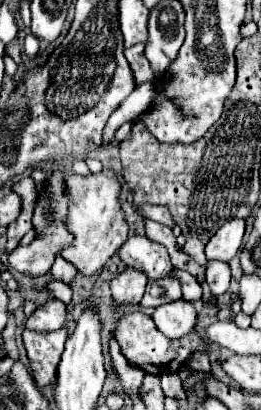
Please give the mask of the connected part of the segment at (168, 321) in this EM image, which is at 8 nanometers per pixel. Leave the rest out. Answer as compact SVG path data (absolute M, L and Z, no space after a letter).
M179 299L179 301L157 307L153 313L153 321L165 337L181 339L193 331L197 321L197 311L193 303Z

